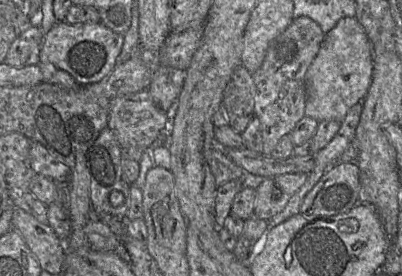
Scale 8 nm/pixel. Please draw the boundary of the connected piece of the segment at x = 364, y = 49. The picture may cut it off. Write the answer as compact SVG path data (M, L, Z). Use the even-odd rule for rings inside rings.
M355 17L341 18L328 31L305 75L305 115L318 122L342 122L349 109L365 98L372 81L372 44Z

